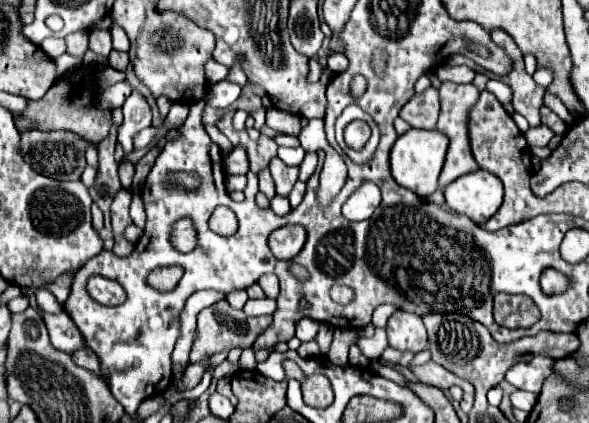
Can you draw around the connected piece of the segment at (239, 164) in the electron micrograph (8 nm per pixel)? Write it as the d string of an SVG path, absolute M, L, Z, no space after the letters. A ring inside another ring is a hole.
M244 146L234 148L234 152L226 160L226 168L230 174L244 174L250 170L250 162L248 162L248 154Z

